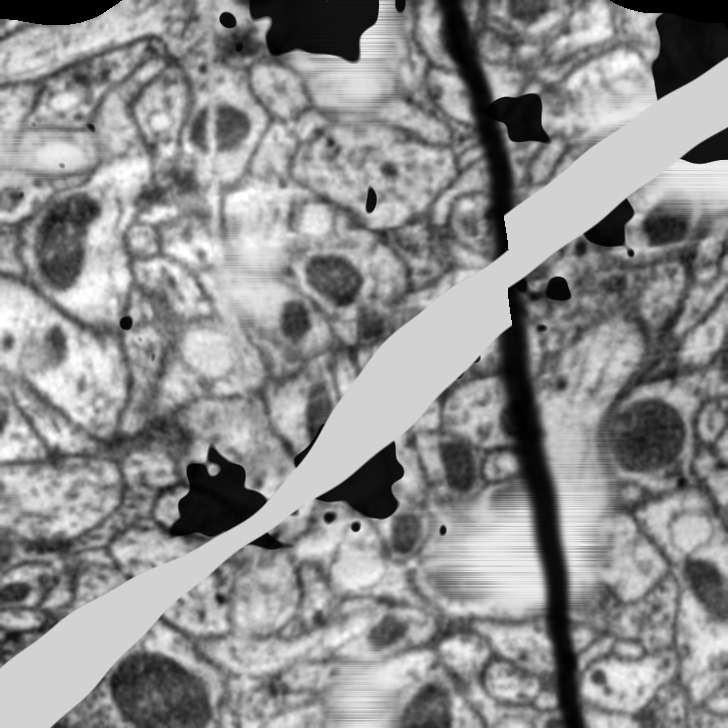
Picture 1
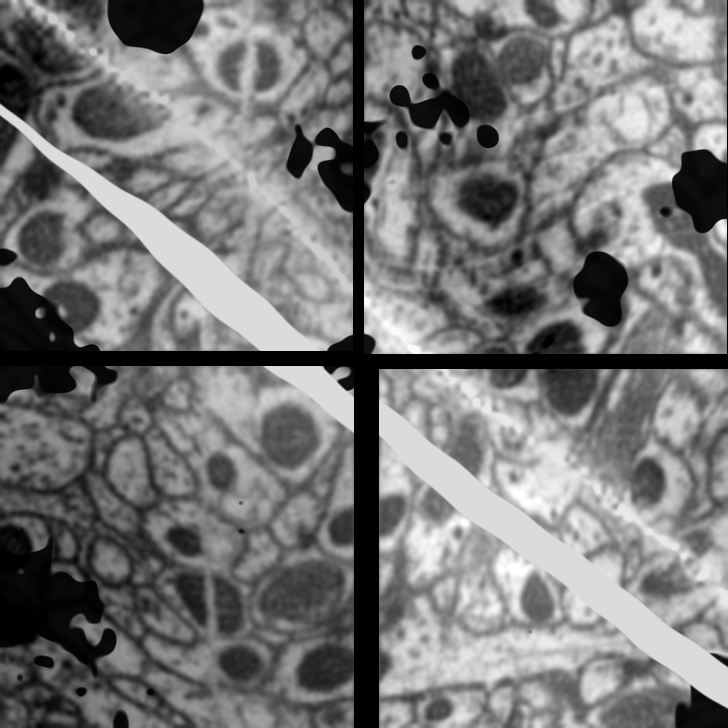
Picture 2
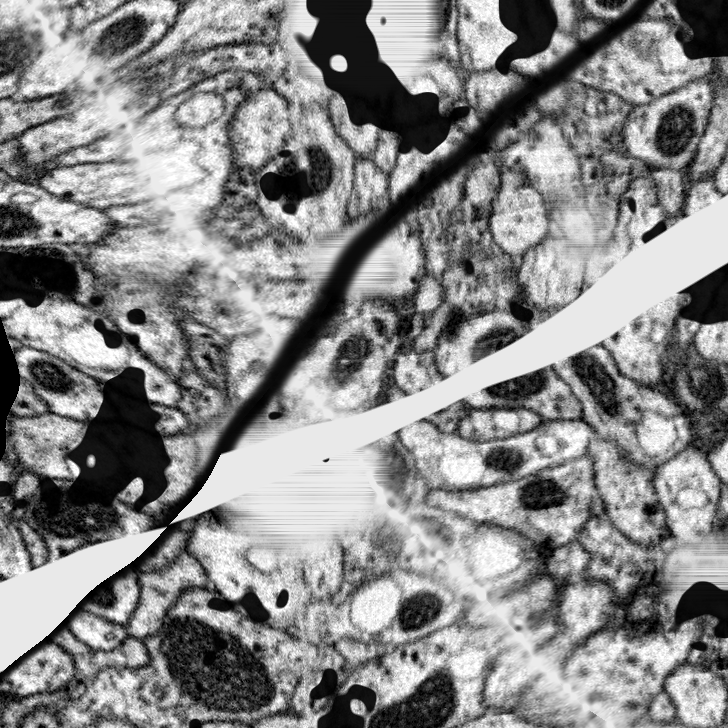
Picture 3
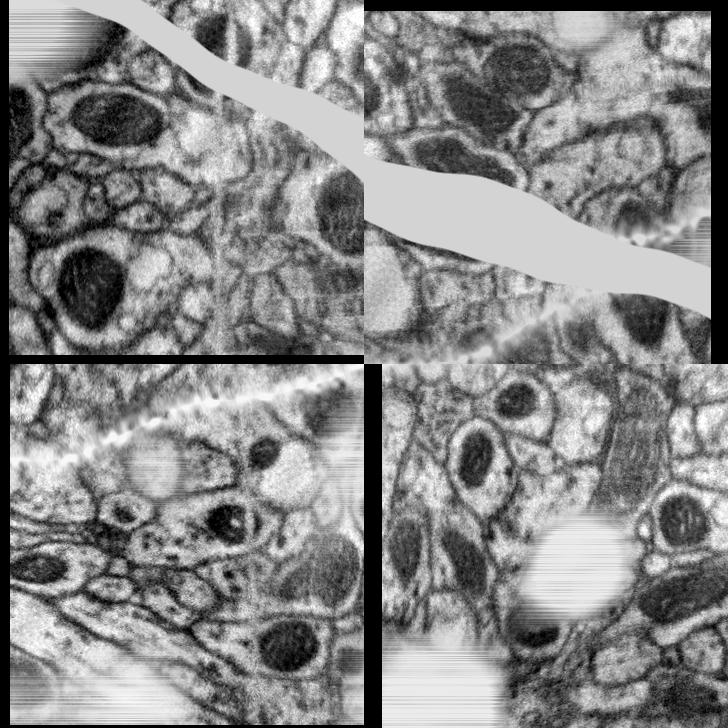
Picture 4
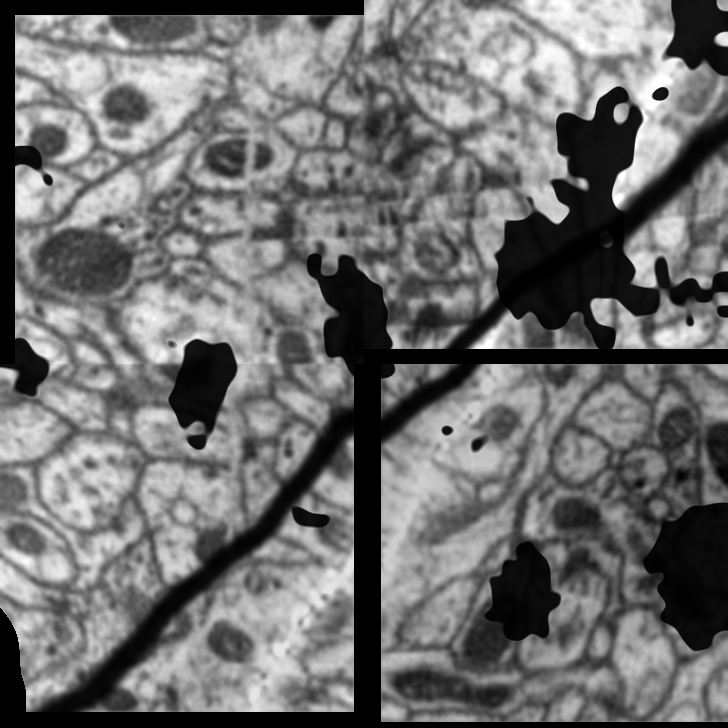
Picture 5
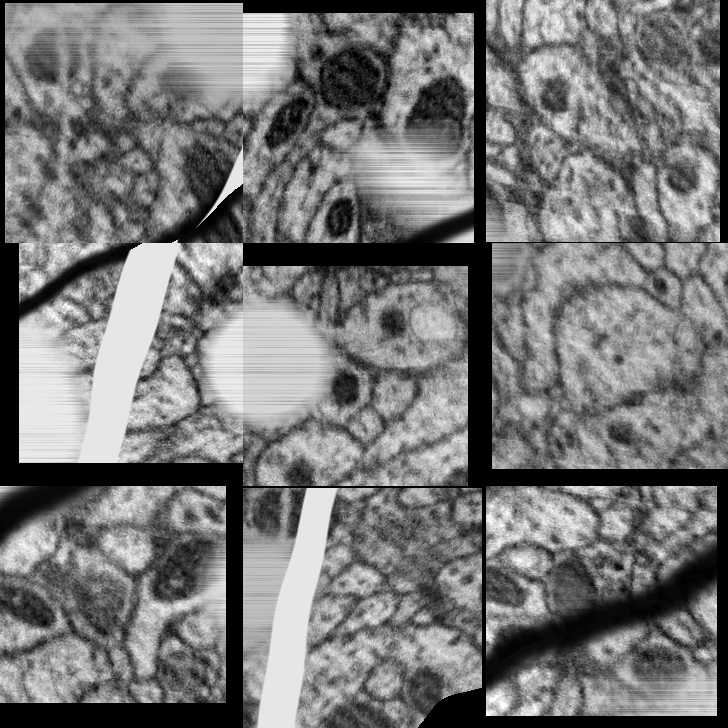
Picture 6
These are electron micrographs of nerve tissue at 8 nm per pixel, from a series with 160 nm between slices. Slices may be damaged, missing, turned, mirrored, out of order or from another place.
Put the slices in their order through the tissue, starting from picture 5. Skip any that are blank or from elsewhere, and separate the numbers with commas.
5, 3, 1, 6, 2, 4

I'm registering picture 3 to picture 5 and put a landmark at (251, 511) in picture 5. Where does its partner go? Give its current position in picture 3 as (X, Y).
(314, 563)

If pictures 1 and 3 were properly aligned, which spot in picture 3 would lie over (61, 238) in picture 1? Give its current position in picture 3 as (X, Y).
(106, 262)

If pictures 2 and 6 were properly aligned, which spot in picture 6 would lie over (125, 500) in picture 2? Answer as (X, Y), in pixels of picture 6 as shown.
(171, 411)

